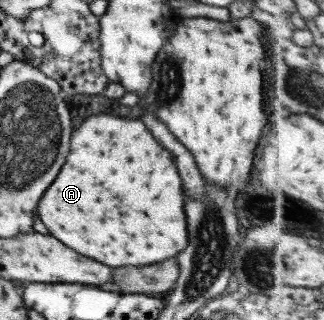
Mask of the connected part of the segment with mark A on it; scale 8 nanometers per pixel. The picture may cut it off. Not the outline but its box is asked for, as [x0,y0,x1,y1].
[38,115,186,267]

